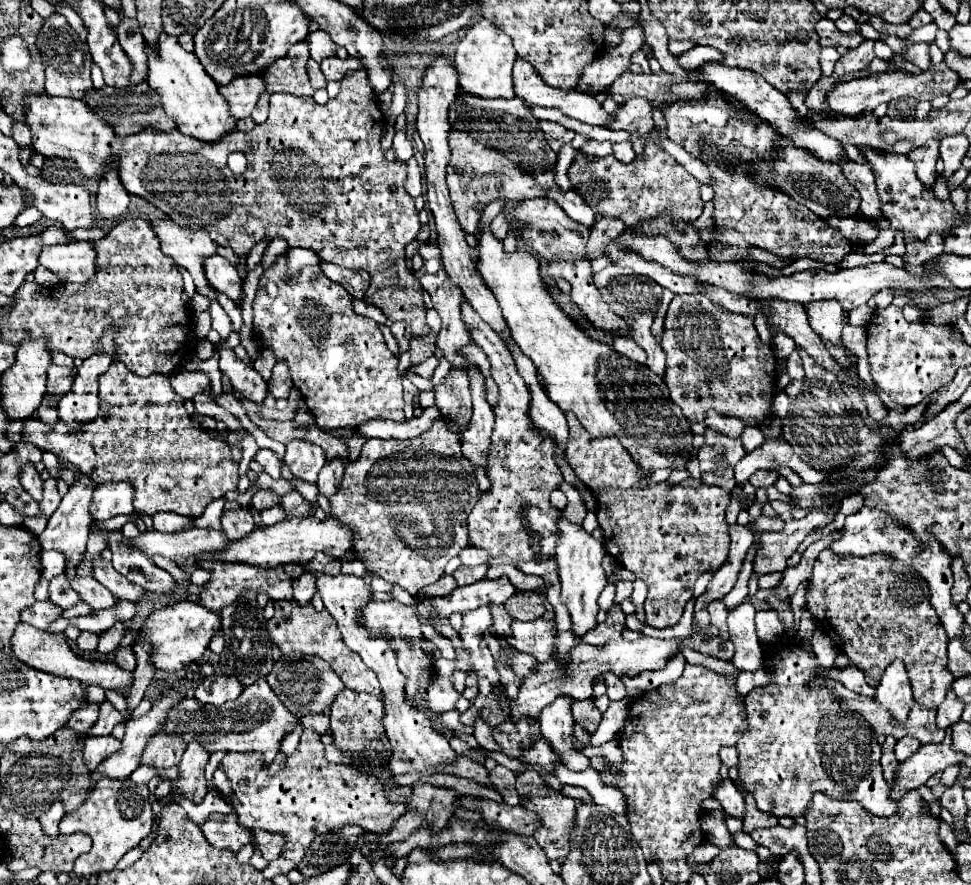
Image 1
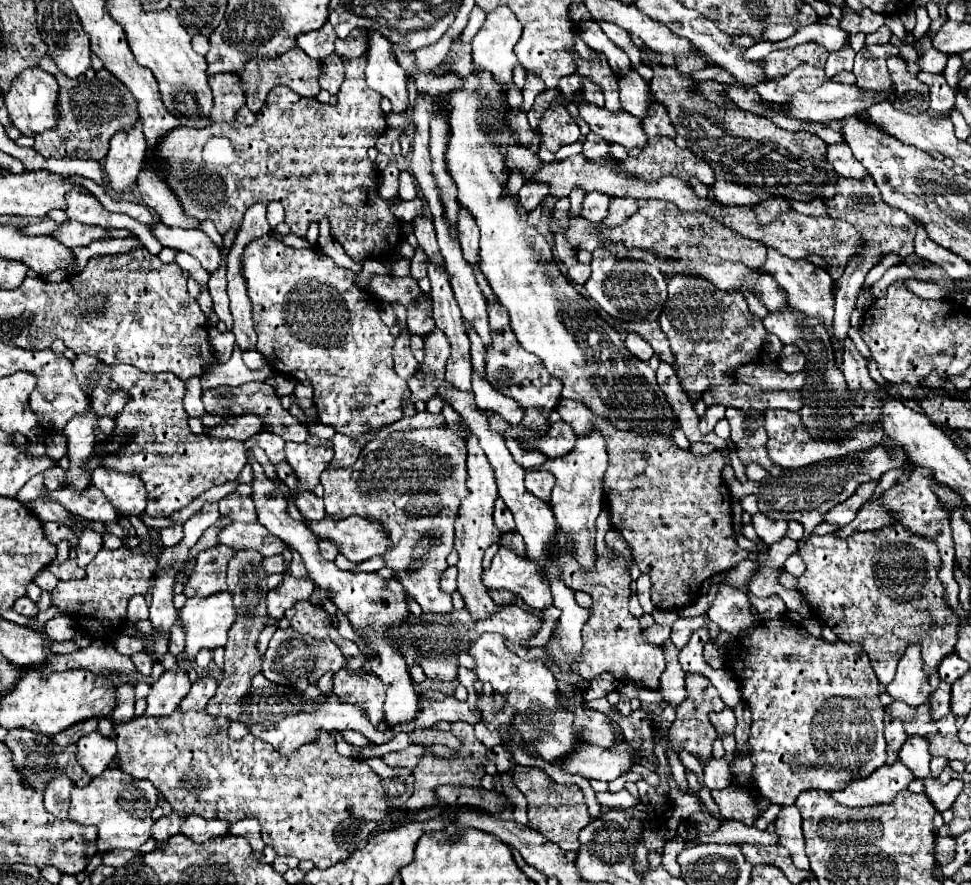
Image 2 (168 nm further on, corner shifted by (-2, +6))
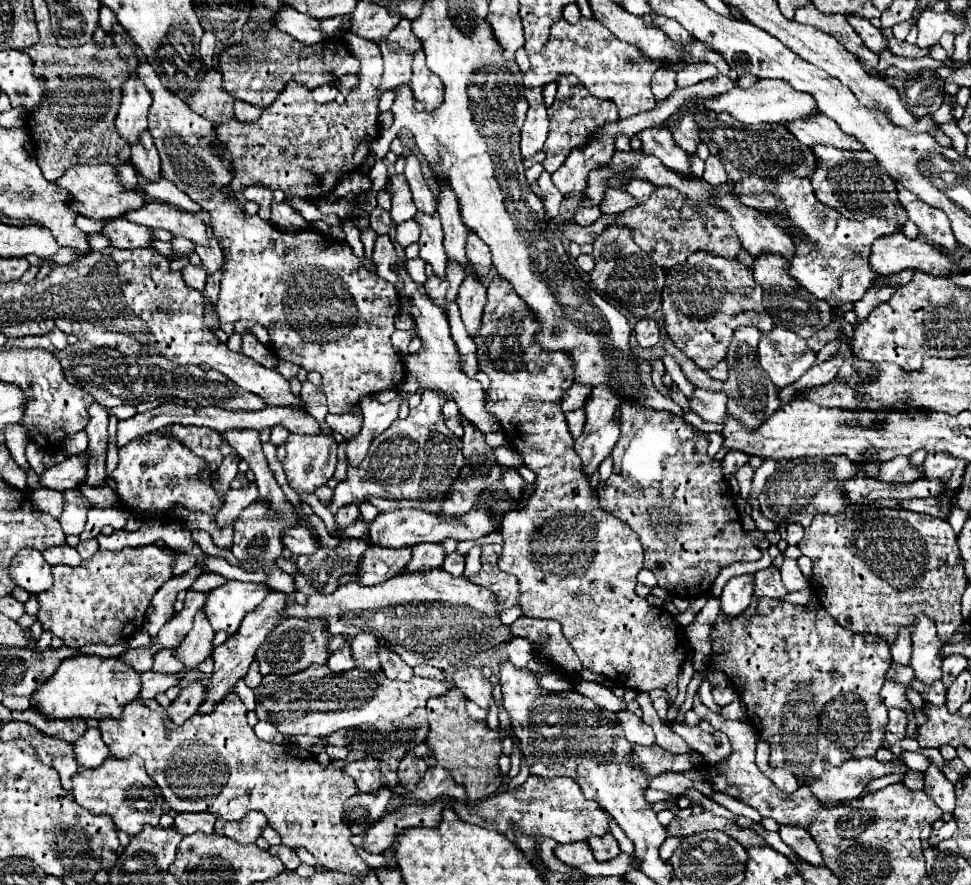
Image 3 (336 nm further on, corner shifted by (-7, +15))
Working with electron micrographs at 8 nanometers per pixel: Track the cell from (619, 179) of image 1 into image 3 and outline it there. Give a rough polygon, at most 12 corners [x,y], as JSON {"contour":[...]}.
{"contour":[[718,157],[706,159],[702,179],[710,185],[728,183]]}

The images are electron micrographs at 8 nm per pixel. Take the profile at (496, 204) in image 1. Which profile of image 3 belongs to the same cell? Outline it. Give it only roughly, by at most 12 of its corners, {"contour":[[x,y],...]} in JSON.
{"contour":[[598,19],[550,29],[530,57],[522,157],[548,137],[542,87],[570,73],[620,119],[650,111],[660,59]]}

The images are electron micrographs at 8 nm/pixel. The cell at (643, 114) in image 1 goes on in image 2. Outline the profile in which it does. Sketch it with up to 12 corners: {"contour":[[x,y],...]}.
{"contour":[[659,102],[647,108],[641,128],[647,136],[675,136]]}

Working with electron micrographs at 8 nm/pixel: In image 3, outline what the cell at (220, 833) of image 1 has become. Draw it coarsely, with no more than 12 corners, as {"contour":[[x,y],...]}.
{"contour":[[178,813],[174,827],[182,835],[212,833],[210,813]]}

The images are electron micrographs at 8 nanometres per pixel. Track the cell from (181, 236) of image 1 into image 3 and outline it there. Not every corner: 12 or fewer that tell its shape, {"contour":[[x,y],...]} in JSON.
{"contour":[[150,131],[132,145],[132,163],[148,181],[160,179]]}

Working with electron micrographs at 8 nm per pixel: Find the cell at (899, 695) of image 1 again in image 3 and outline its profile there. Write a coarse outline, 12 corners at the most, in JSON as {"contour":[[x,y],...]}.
{"contour":[[924,613],[912,629],[914,677],[932,685],[940,679],[944,643]]}

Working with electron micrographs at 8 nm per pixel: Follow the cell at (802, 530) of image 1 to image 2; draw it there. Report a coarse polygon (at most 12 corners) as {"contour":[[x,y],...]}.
{"contour":[[877,482],[859,486],[851,498],[823,514],[823,524],[845,526],[871,498]]}

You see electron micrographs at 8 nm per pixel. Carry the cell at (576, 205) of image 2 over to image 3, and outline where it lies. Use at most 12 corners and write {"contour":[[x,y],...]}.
{"contour":[[578,207],[574,221],[578,225],[592,225],[600,215],[600,209]]}

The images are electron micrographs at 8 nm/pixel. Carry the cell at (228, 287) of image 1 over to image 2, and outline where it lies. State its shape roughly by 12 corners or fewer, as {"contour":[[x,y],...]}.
{"contour":[[155,222],[163,246],[195,256],[209,274],[223,254],[203,230],[167,228]]}

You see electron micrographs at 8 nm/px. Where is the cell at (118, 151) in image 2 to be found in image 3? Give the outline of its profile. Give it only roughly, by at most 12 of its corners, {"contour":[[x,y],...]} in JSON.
{"contour":[[136,75],[122,85],[116,129],[128,143],[148,127],[152,97]]}

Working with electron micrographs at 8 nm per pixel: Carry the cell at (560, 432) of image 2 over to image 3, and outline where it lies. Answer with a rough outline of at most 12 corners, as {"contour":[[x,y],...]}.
{"contour":[[584,409],[566,413],[568,429],[578,439],[586,423]]}

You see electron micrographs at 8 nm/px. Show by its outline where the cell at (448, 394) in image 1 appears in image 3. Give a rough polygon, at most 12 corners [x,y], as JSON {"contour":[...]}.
{"contour":[[416,213],[422,259],[446,273],[438,213]]}

